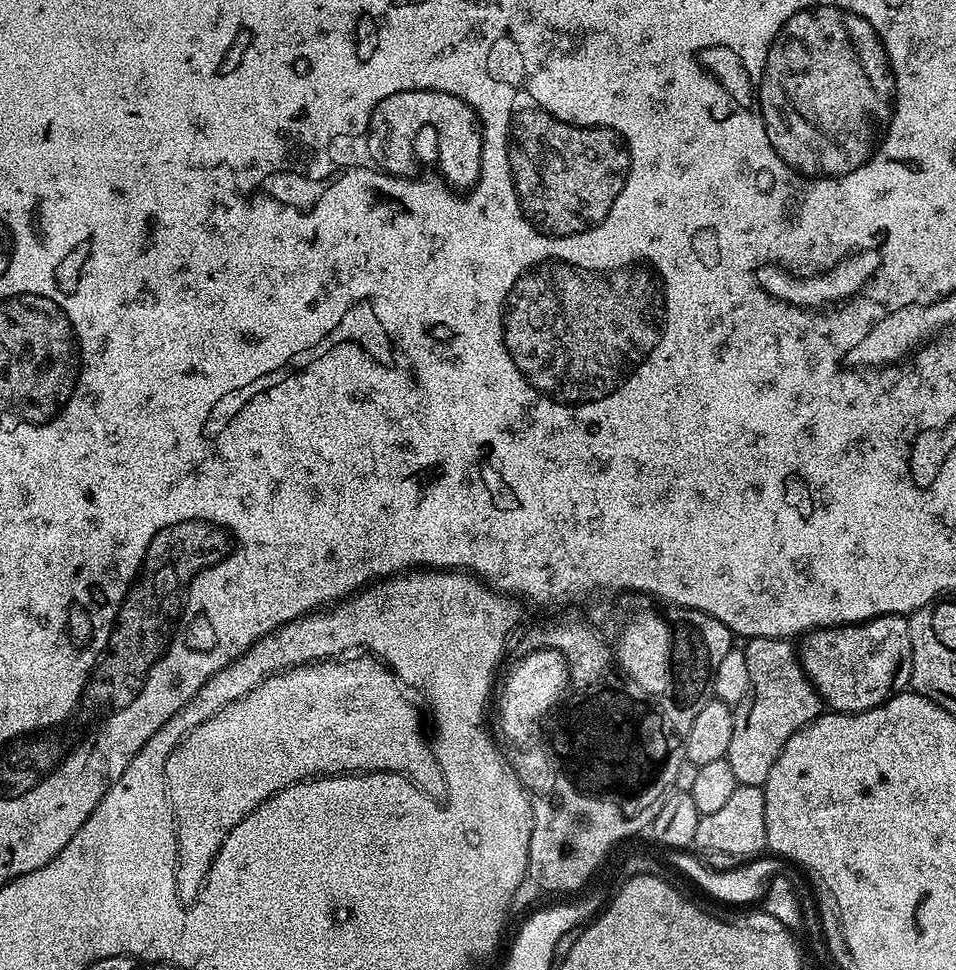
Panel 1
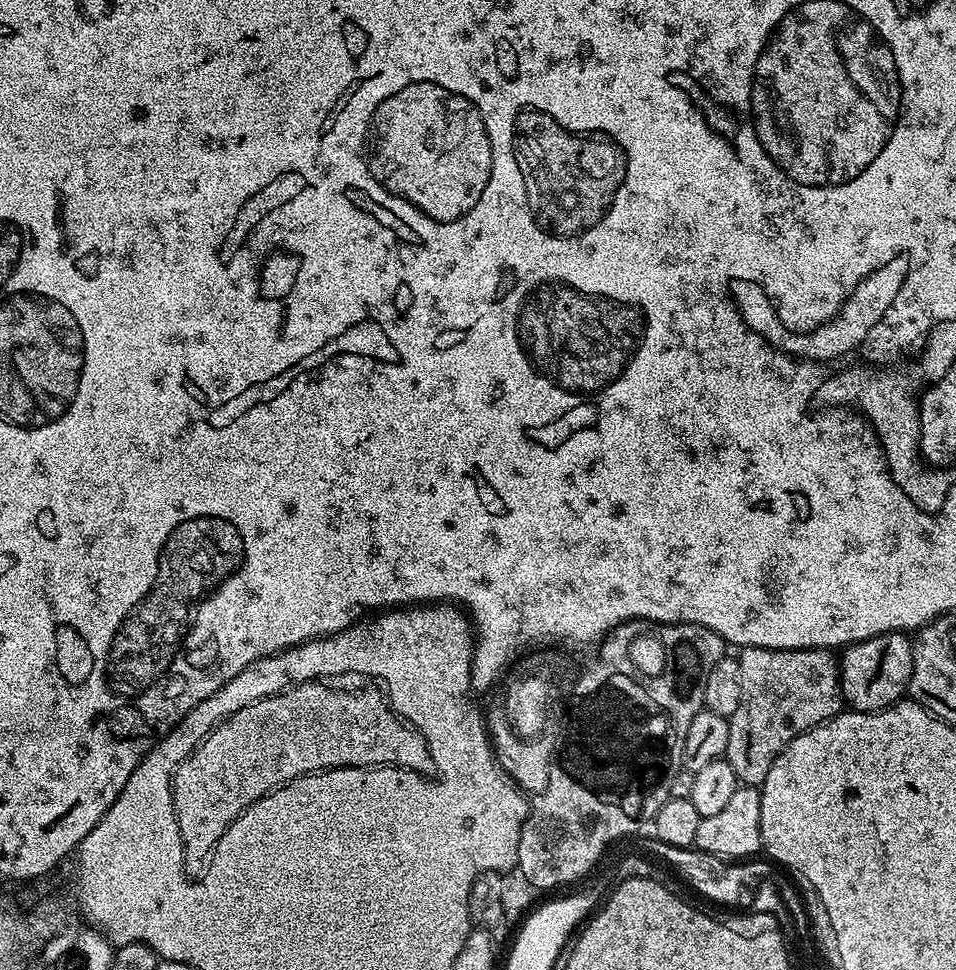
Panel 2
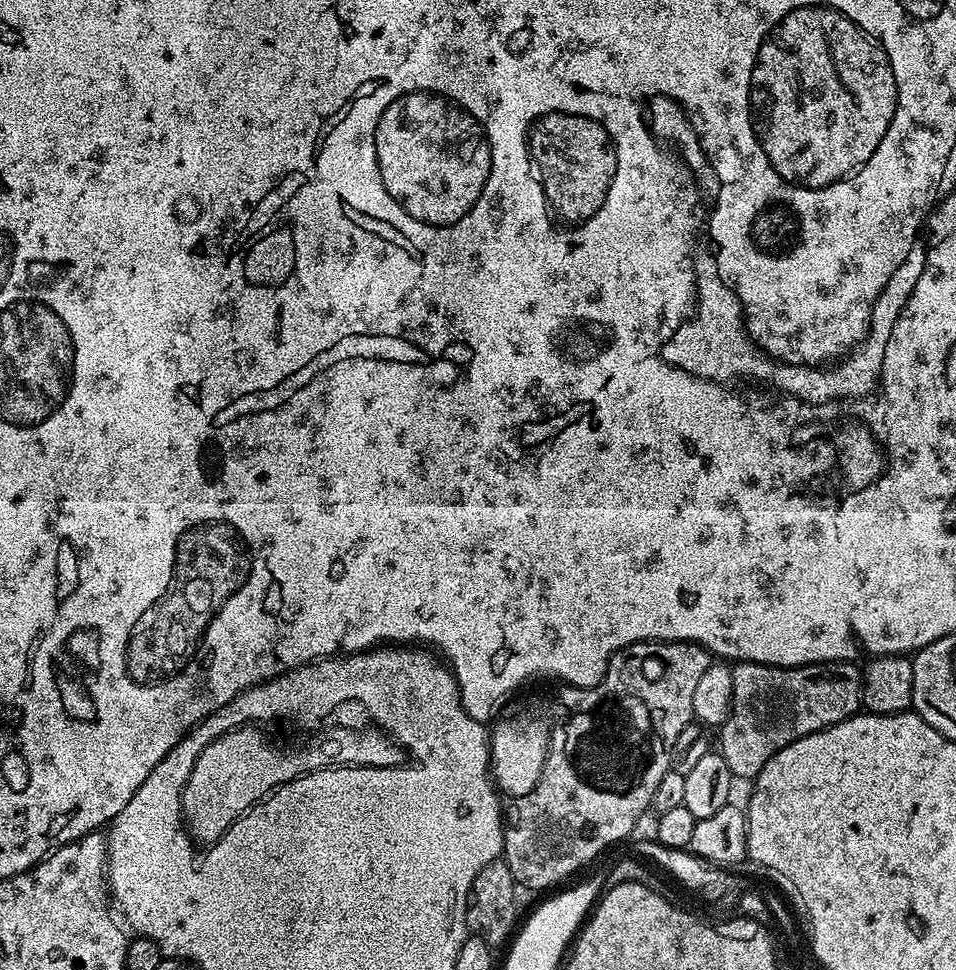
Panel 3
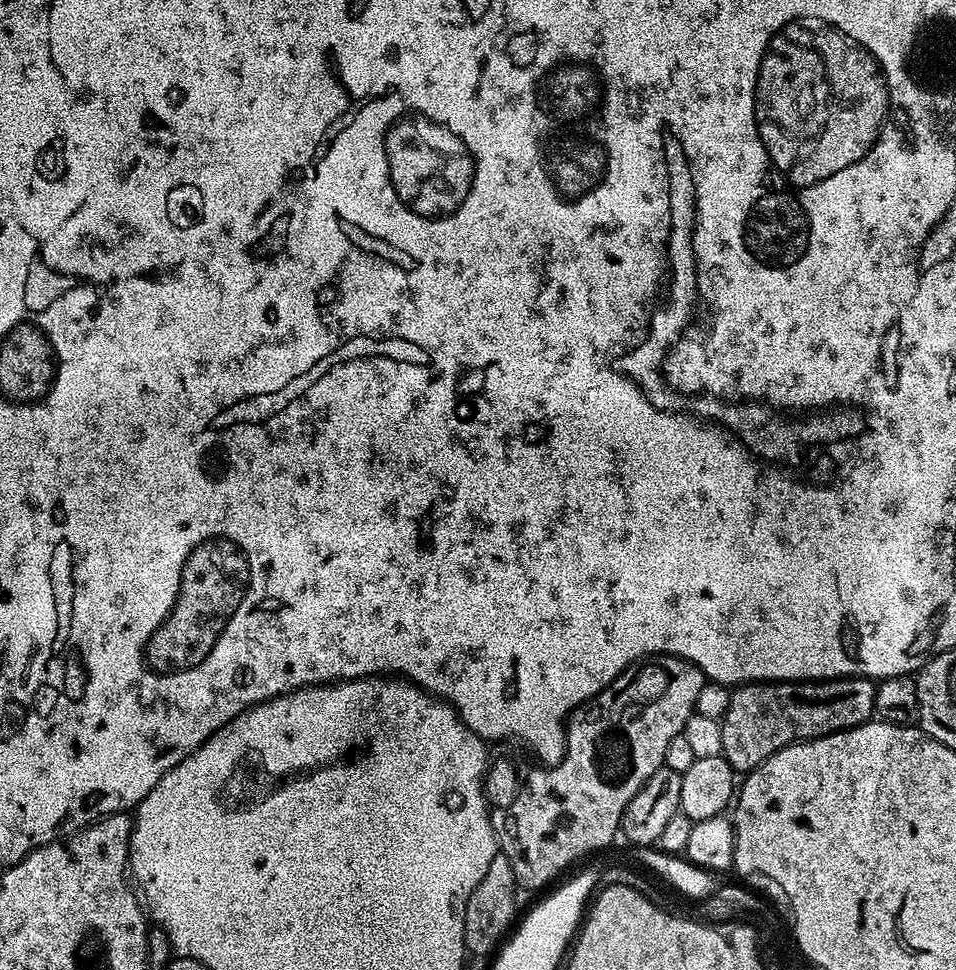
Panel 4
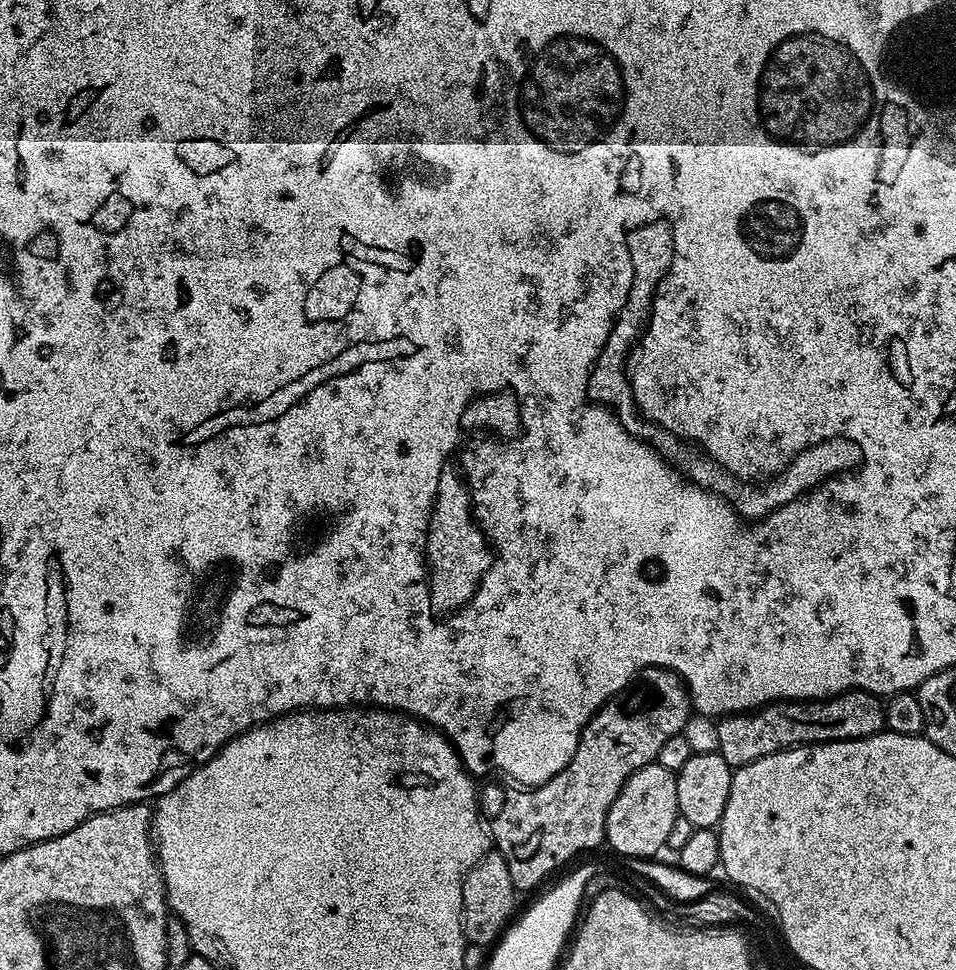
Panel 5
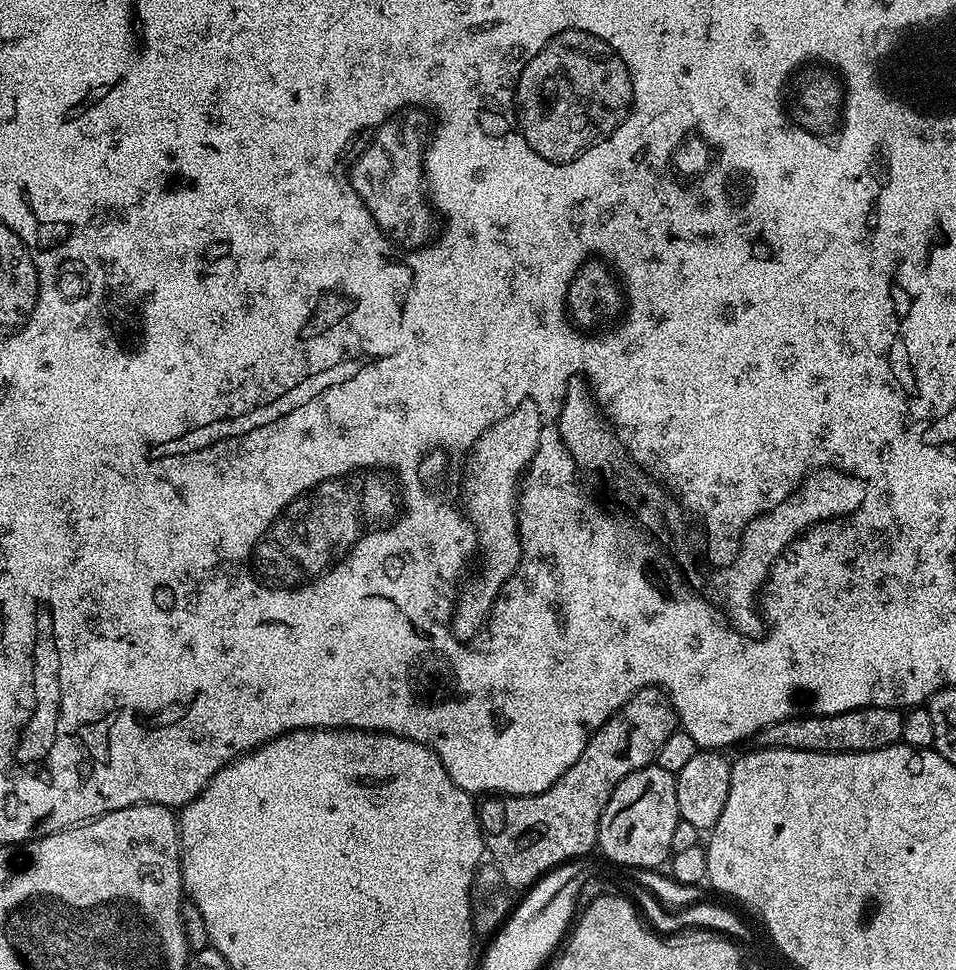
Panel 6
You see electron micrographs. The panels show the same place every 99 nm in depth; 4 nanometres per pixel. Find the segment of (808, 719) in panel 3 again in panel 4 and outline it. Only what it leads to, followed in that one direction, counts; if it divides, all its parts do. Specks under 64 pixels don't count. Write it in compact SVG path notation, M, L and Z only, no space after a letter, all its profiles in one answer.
M862 676L741 684L731 693L729 708L718 724L719 751L730 762L733 772L747 774L786 746L867 724L875 710L876 684Z

